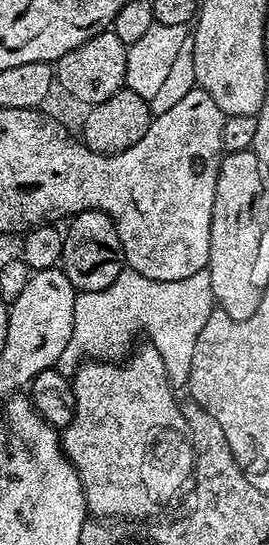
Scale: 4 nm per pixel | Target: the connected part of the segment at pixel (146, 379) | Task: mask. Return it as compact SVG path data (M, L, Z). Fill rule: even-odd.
M148 342L142 343L142 345L142 348L140 345L132 353L128 362L86 362L71 377L75 390L75 418L71 418L71 426L67 426L63 430L61 447L65 449L65 456L73 463L73 469L81 479L88 515L93 518L104 518L109 522L145 522L148 516L155 515L164 504L171 503L176 498L177 491L188 480L190 483L195 472L193 441L189 438L189 427L181 413L181 404L173 397L175 389L167 378L167 370L162 365L162 359L159 358L159 352L155 350L155 346Z

